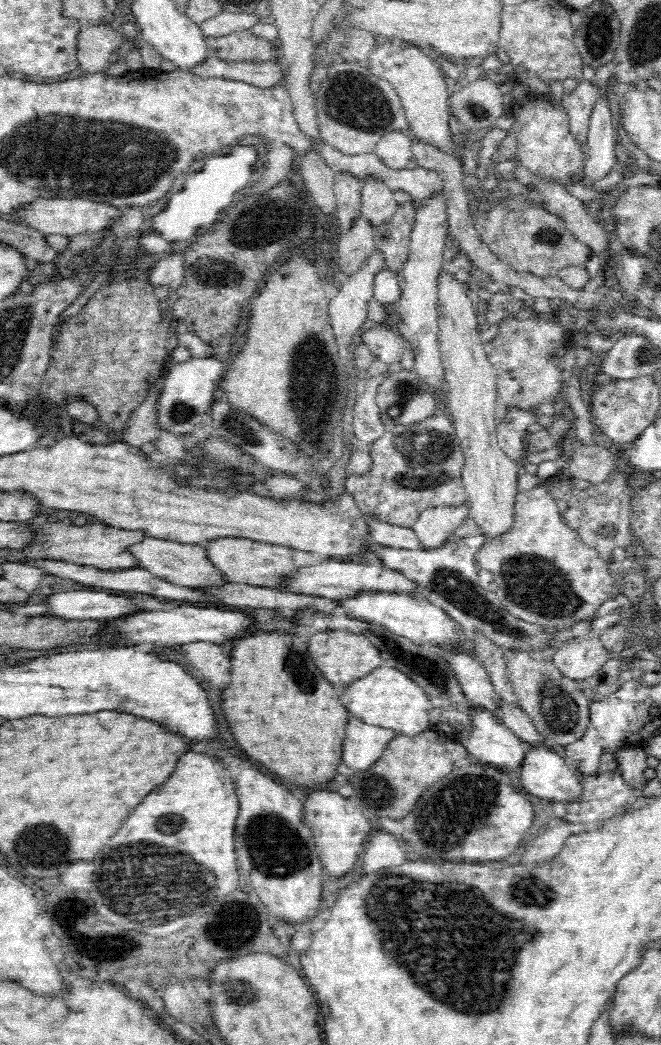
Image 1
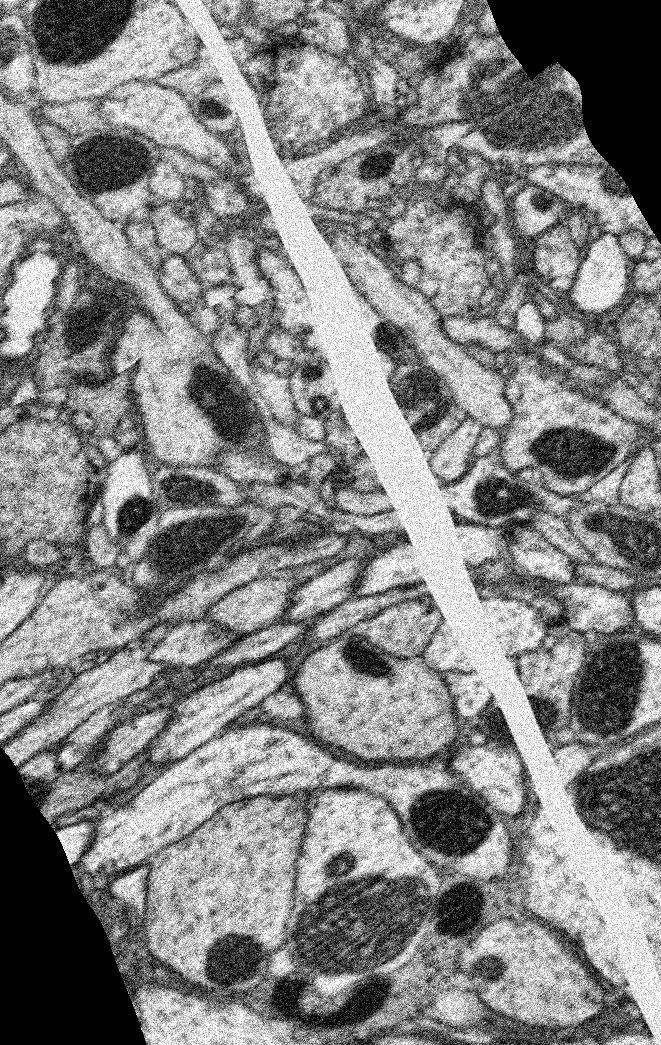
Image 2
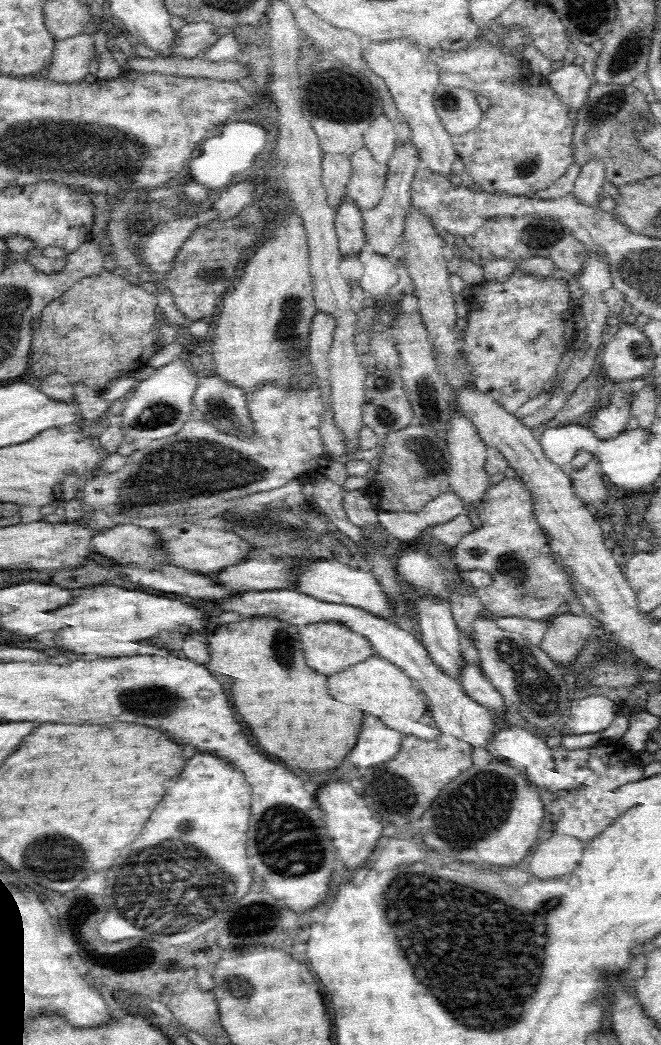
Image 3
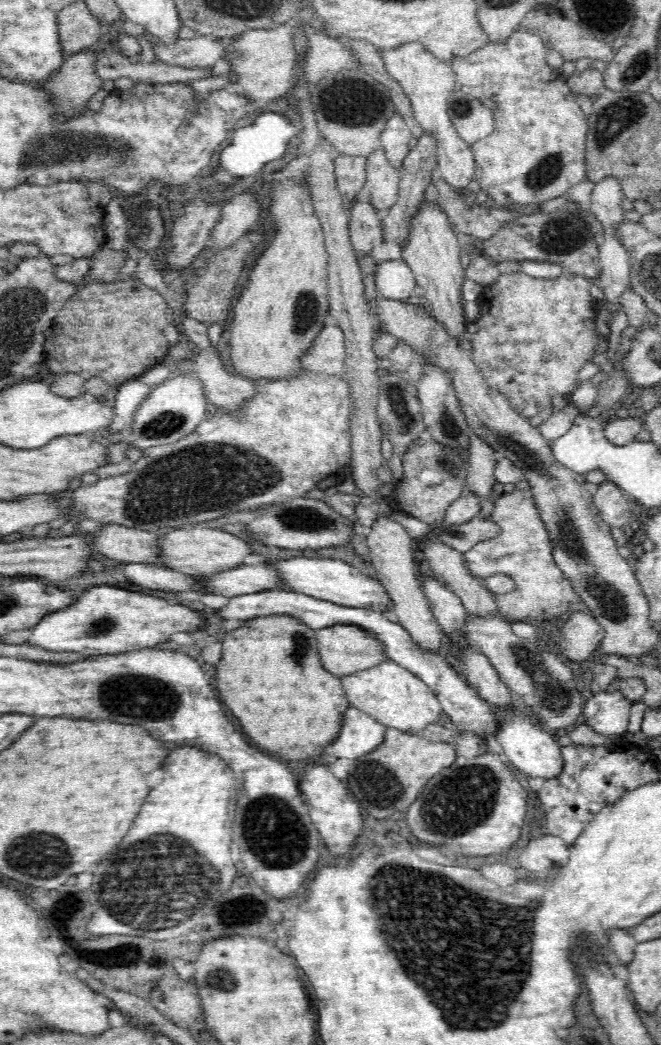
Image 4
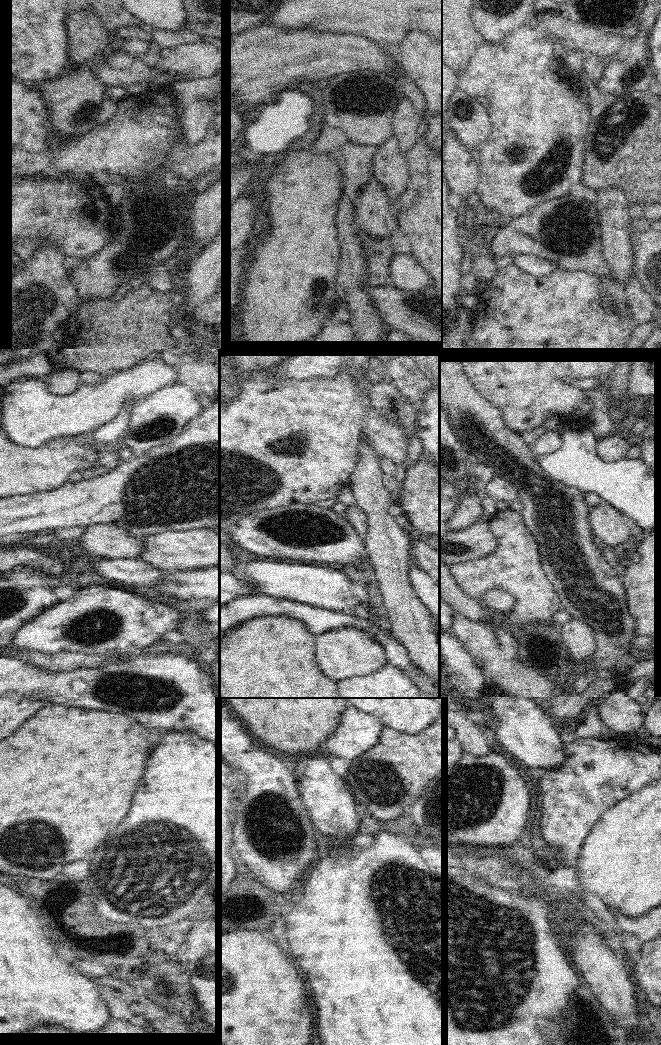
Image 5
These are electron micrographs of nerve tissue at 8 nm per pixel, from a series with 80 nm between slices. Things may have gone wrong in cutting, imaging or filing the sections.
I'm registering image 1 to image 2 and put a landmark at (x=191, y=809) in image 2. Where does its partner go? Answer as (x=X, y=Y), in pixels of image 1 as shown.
(x=78, y=699)

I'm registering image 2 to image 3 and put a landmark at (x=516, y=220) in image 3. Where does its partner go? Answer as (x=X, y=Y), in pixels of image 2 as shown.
(x=350, y=165)

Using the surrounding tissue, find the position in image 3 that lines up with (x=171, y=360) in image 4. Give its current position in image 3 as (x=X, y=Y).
(x=156, y=355)

